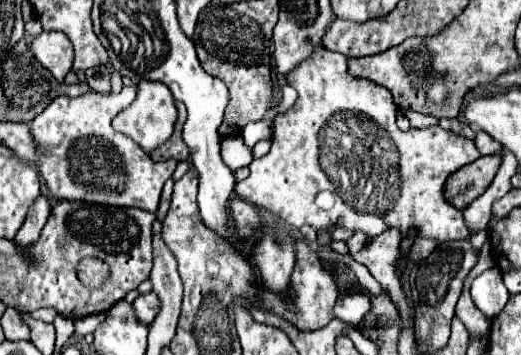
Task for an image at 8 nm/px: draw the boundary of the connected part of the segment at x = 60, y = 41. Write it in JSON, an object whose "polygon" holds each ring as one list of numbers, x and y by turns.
{"polygon":[[41,32,33,40,31,50,35,58,55,76,55,80,63,82,73,64,73,46,69,38,63,32]]}

